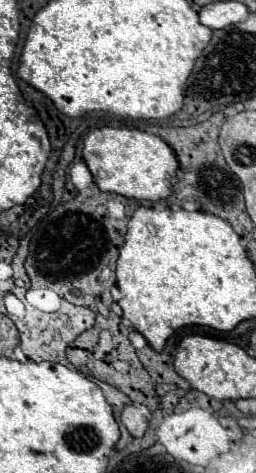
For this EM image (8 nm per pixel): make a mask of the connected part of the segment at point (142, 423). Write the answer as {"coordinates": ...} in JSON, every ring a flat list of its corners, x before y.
{"coordinates":[[129,404,129,406,125,406,123,412,121,412,121,422,123,422,123,426,125,426,125,428,129,430,129,434,135,436,135,438,141,438,141,436,145,434,147,424,149,424,149,418,151,418,151,414,149,414,147,406,143,406,143,404]]}

